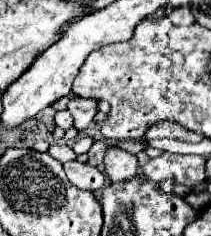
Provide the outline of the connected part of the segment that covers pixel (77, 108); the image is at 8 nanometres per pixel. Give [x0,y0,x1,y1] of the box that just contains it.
[68,97,98,131]

